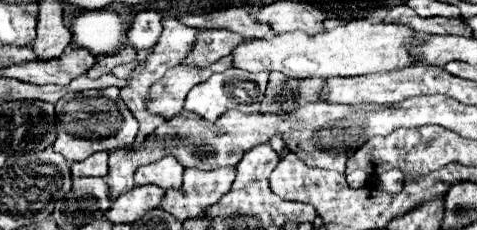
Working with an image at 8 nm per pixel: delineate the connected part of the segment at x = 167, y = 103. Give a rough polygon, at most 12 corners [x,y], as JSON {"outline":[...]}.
{"outline":[[232,55],[204,69],[178,65],[150,89],[150,111],[178,115],[188,91],[232,67]]}

